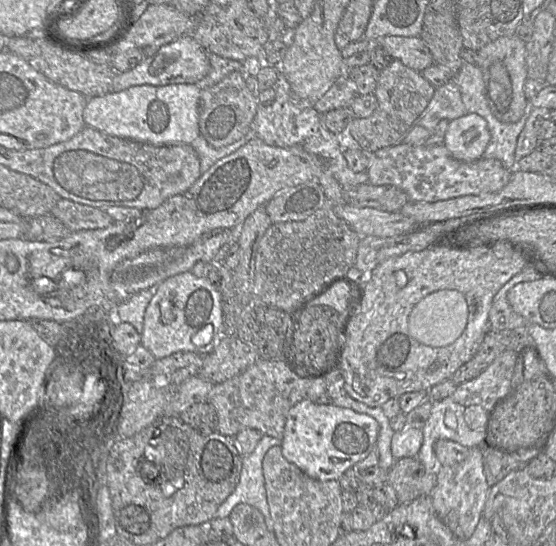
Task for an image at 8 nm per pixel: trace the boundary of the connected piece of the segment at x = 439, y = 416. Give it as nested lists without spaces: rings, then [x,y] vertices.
[[[452,396],[432,402],[430,416],[421,429],[423,442],[417,454],[417,459],[428,471],[436,474],[441,467],[434,452],[438,440],[454,441],[467,448],[481,447],[483,431],[468,427],[463,417],[464,410],[465,407],[455,402]]]

